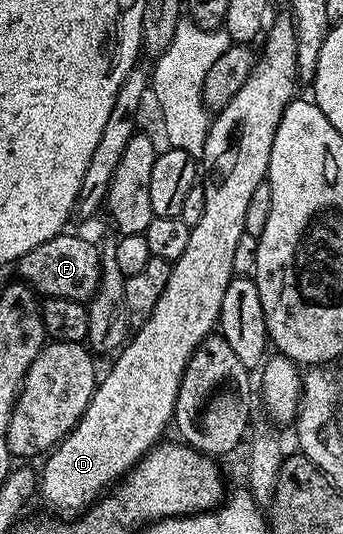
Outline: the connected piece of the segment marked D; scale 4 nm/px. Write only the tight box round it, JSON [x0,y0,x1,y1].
[37,18,297,517]

